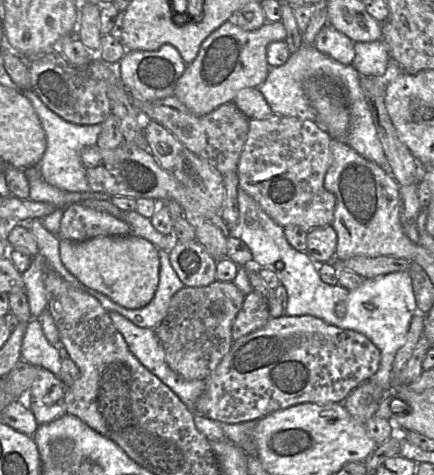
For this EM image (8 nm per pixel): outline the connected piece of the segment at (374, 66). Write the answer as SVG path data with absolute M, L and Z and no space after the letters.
M382 40L355 42L355 57L351 65L362 76L383 76L388 68L390 55Z

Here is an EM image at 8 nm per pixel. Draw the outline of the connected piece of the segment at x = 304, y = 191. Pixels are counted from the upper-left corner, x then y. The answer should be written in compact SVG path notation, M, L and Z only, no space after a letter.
M277 114L267 119L249 119L249 131L237 168L239 187L283 227L296 225L309 232L332 225L336 197L324 186L325 175L332 163L331 139L327 131L312 120Z

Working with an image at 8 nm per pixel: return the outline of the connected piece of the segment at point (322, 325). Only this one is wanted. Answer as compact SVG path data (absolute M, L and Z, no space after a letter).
M311 315L270 318L260 329L233 341L229 352L204 380L205 388L195 403L195 414L238 424L301 403L343 403L352 390L378 371L380 362L380 350L360 332L341 329Z

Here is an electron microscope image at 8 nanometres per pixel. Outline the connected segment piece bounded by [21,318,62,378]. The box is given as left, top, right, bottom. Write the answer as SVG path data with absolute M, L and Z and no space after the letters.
M37 318L28 322L22 341L21 359L45 368L60 378L62 357L58 347L52 345L45 337Z

